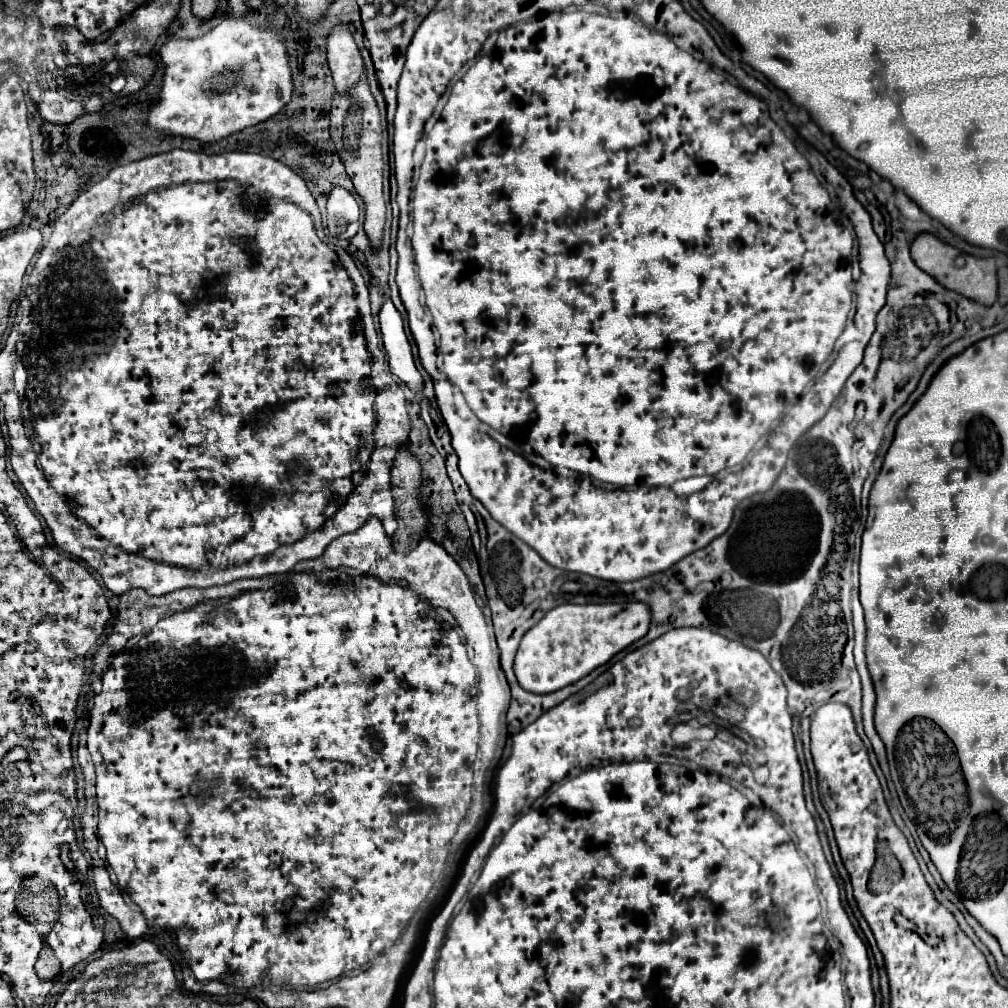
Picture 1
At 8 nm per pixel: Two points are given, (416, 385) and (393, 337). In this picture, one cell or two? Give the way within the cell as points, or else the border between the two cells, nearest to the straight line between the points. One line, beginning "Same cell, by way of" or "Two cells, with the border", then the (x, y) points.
Same cell, by way of (404, 361)

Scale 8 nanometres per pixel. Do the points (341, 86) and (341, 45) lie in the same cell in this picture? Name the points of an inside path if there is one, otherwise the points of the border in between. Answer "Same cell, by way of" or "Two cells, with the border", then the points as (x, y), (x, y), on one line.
Same cell, by way of (340, 64)

